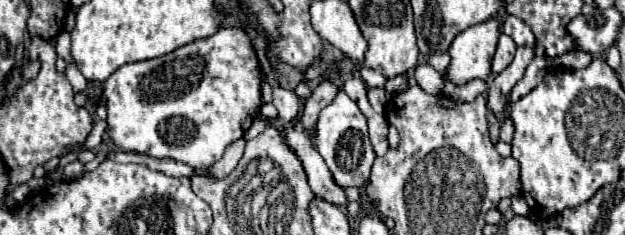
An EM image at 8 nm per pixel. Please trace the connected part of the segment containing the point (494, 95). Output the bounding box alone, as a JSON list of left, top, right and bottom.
[488,47,534,115]

